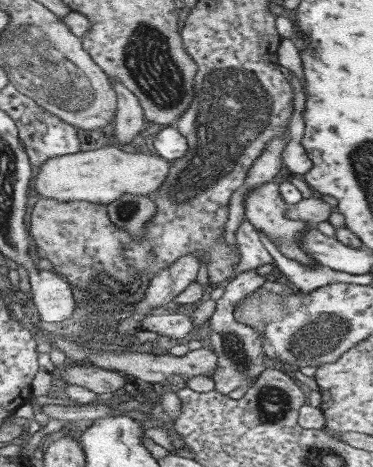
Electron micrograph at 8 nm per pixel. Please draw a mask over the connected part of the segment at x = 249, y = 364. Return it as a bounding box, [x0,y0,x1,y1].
[207,269,265,395]

